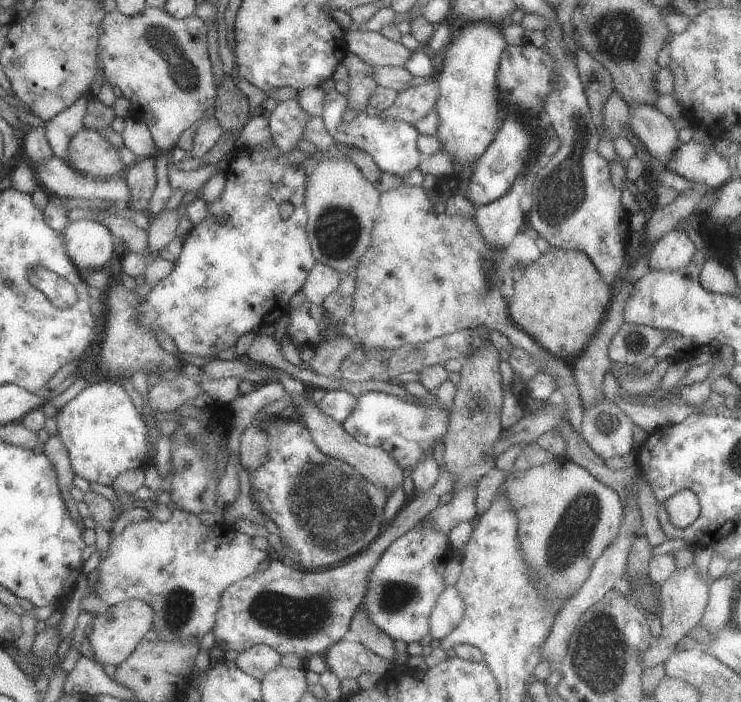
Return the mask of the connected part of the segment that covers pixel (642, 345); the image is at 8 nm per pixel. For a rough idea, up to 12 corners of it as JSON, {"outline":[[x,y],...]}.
{"outline":[[623,322],[611,361],[640,365],[668,340],[656,328]]}

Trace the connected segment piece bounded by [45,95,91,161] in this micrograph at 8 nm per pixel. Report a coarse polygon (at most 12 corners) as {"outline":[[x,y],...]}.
{"outline":[[89,97],[46,121],[53,156],[66,161],[72,137],[83,129]]}

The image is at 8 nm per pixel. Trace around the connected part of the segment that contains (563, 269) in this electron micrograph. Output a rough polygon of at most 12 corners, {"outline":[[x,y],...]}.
{"outline":[[552,246],[519,272],[511,322],[563,360],[615,293],[586,254]]}

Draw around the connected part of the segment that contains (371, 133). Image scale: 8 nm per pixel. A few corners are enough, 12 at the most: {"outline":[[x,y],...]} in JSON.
{"outline":[[326,90],[320,118],[335,141],[364,150],[382,172],[421,162],[413,124],[365,110],[342,120],[346,94]]}

